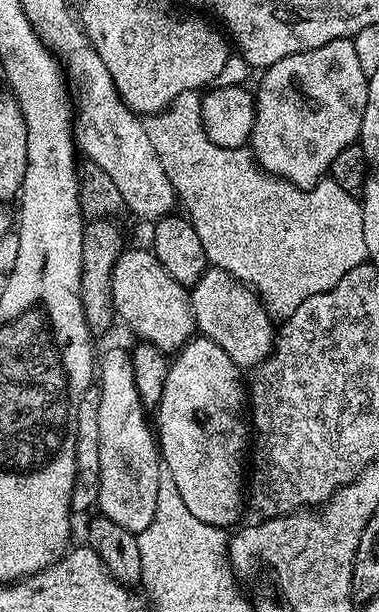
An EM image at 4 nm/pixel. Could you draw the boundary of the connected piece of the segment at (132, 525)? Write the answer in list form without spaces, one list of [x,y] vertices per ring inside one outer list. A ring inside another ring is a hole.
[[[126,347],[111,348],[104,356],[102,353],[97,364],[97,387],[99,390],[97,426],[101,437],[101,490],[97,508],[102,516],[117,522],[117,526],[125,526],[125,530],[138,534],[145,530],[145,526],[149,526],[149,522],[153,522],[153,510],[157,510],[161,449],[157,443],[156,433],[149,423],[148,413],[139,400],[137,386],[133,382],[131,353]]]

